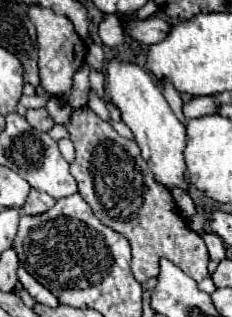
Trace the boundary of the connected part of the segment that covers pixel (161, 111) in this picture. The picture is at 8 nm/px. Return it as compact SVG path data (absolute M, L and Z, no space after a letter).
M116 58L108 62L106 86L110 92L110 100L114 102L114 106L118 106L118 110L122 114L122 120L134 132L136 144L140 146L144 160L148 160L154 178L168 188L182 186L184 190L188 190L188 184L184 180L184 172L186 172L186 164L184 164L186 128L174 116L172 108L168 106L166 98L162 96L162 88L138 64L120 62Z

